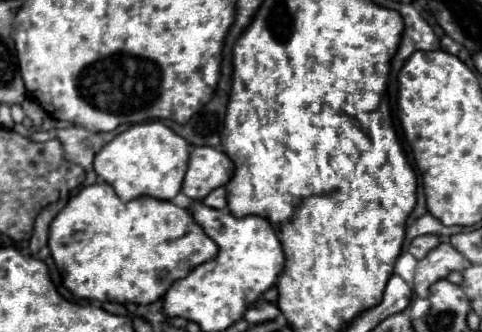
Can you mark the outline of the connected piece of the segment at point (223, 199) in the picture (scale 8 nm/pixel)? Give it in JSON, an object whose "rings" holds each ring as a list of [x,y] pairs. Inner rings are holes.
{"rings":[[[217,188],[217,190],[213,190],[207,198],[203,198],[201,202],[203,202],[205,206],[211,206],[211,208],[221,210],[221,208],[227,206],[227,192],[225,192],[225,188]]]}

